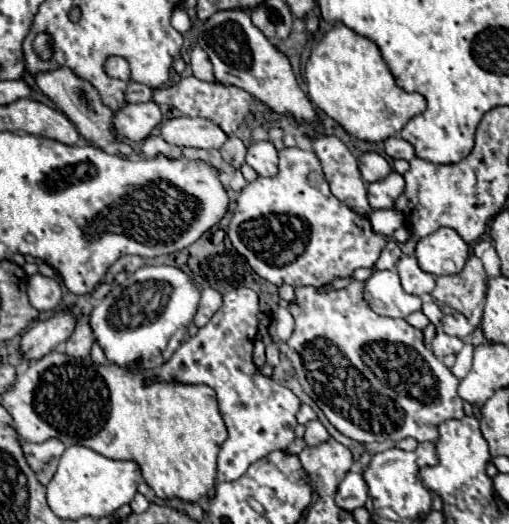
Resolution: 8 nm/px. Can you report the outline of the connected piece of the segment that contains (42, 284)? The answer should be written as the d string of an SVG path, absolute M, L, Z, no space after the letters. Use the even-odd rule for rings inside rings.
M35 274L35 276L29 278L27 294L29 294L31 306L39 312L55 310L61 304L61 286L59 286L59 282L53 280L53 278L47 278L43 274Z

